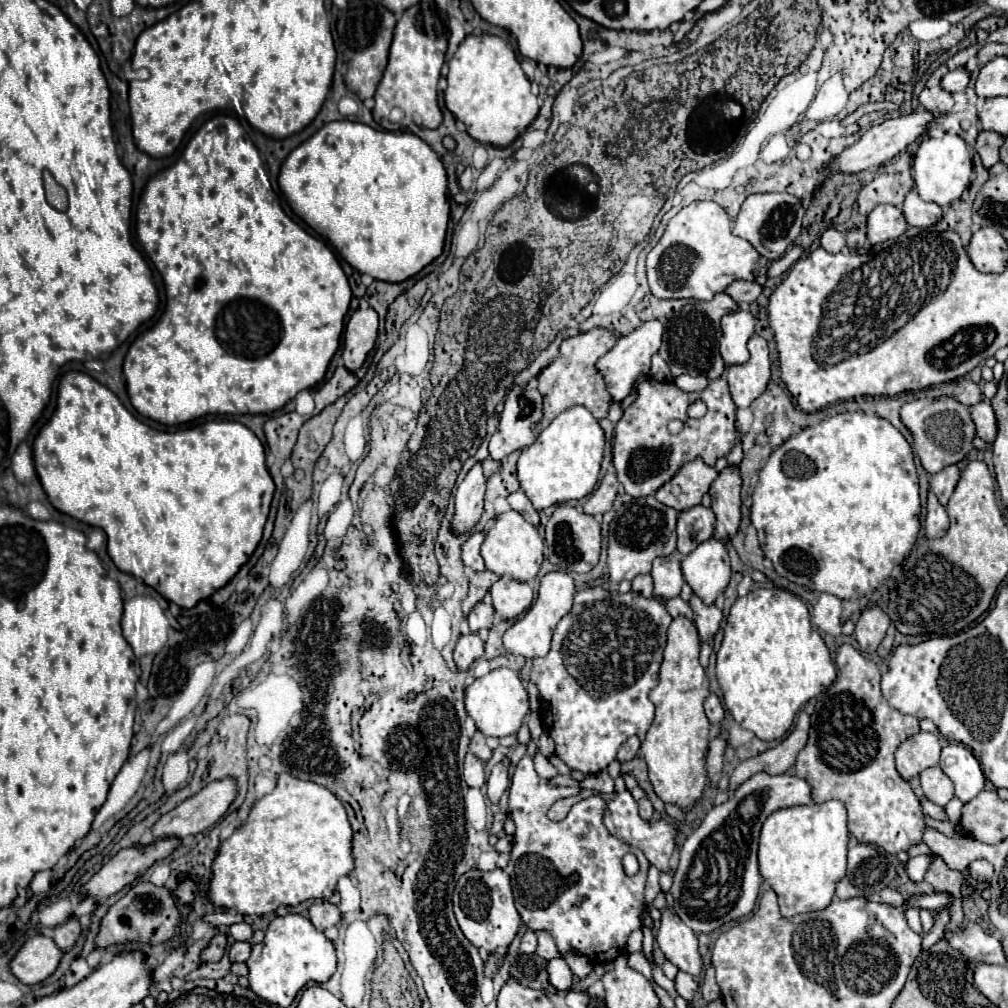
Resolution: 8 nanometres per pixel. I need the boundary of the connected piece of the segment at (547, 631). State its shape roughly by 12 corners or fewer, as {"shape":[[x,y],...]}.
{"shape":[[567,572],[541,578],[535,604],[503,634],[505,650],[545,656],[571,610]]}

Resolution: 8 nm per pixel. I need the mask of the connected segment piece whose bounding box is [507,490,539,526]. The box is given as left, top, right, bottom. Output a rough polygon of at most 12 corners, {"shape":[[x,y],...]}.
{"shape":[[521,490],[507,496],[517,510],[533,526],[539,524],[539,512]]}

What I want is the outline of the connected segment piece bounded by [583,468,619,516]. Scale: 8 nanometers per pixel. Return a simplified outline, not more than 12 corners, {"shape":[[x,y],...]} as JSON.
{"shape":[[609,468],[599,488],[583,504],[591,516],[611,510],[619,490],[615,470]]}

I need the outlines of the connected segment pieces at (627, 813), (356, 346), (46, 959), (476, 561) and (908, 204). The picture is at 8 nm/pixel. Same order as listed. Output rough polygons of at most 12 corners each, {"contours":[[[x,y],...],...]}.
{"contours":[[[631,792],[617,794],[605,826],[661,872],[677,846],[675,822],[643,820]],[[355,310],[345,326],[343,364],[357,372],[377,340],[379,316]],[[33,934],[13,956],[11,974],[39,984],[55,972],[63,952]],[[475,532],[461,546],[463,564],[485,570],[479,554],[483,532]],[[915,188],[905,196],[909,226],[927,228],[941,220],[937,204],[919,200]]]}

